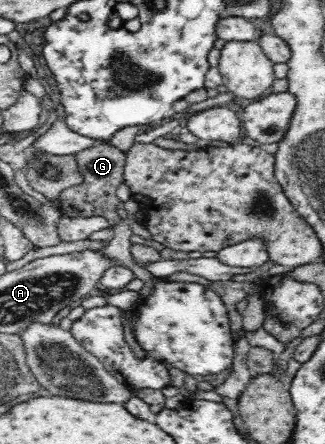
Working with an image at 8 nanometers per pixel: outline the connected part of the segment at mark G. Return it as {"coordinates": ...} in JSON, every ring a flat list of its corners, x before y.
{"coordinates":[[109,141,94,144,75,154,79,170,82,172,84,183,82,185,64,189,60,197,53,202,62,215,66,217,104,217,109,225,118,225,121,218,115,212,116,189,123,183,123,169,125,154,120,152]]}

